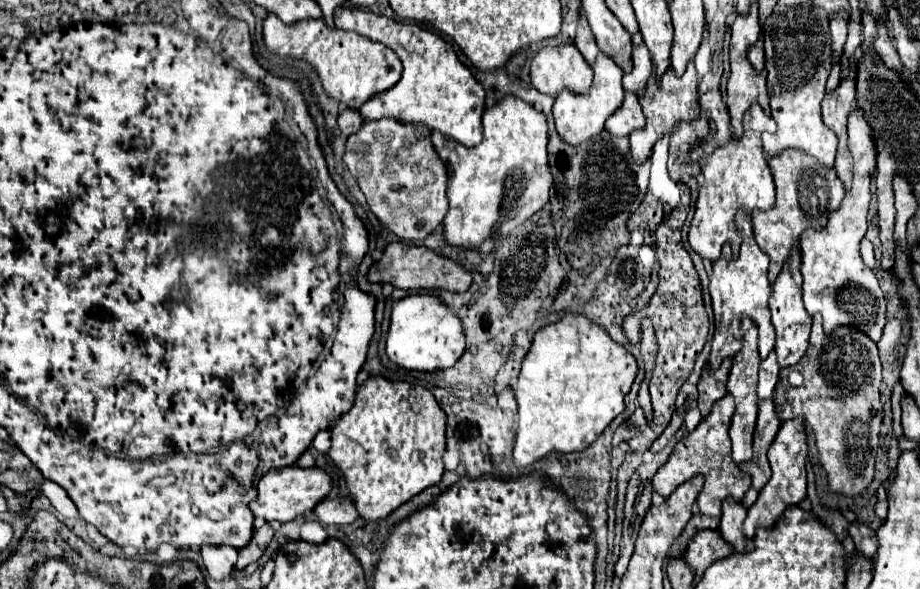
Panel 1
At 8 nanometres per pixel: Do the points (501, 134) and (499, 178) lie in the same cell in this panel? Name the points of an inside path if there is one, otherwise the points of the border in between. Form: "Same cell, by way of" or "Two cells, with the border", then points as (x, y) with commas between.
Same cell, by way of (504, 162)

